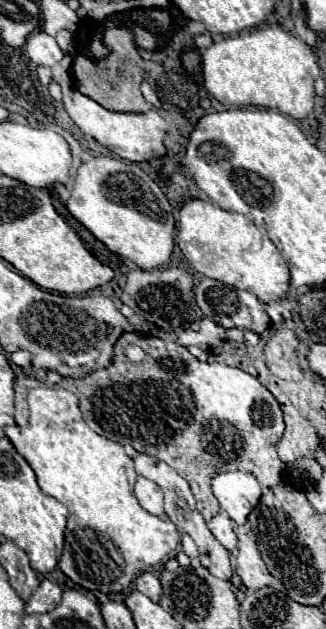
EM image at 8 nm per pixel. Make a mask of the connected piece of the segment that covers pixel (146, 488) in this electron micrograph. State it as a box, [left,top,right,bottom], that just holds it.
[134,477,164,517]

